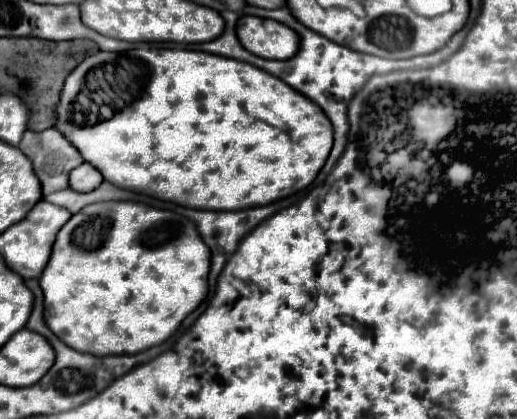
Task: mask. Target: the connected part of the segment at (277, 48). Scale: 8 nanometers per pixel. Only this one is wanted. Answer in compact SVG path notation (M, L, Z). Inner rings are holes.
M240 16L236 32L240 44L260 58L286 60L298 52L298 34L270 18Z

